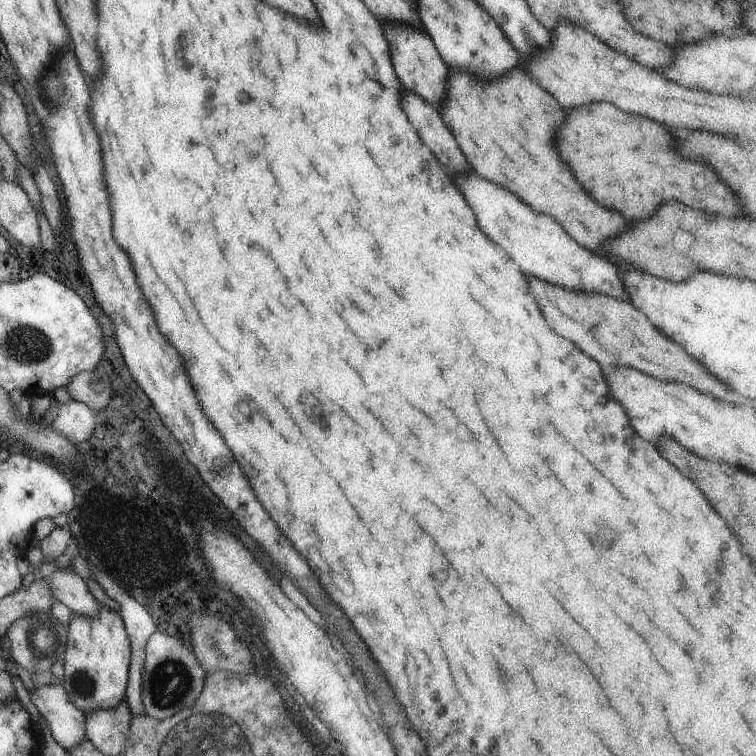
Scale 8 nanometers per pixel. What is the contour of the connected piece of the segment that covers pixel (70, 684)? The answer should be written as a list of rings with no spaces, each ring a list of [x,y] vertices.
[[[99,604],[94,617],[74,614],[66,625],[66,648],[62,658],[62,687],[81,712],[96,708],[108,709],[123,701],[131,656],[119,613]]]

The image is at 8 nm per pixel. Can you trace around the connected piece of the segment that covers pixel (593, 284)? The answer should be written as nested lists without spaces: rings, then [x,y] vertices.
[[[469,170],[469,176],[467,172],[455,176],[455,182],[465,196],[469,208],[473,210],[481,232],[485,232],[495,244],[499,244],[507,252],[507,256],[517,262],[523,274],[535,276],[567,290],[609,294],[613,298],[629,300],[617,270],[603,258],[597,258],[577,246],[569,236],[565,236],[559,224],[551,220],[551,216],[535,214],[529,206],[521,204],[517,196],[511,196],[511,192],[505,192],[505,188],[479,178],[473,170]]]

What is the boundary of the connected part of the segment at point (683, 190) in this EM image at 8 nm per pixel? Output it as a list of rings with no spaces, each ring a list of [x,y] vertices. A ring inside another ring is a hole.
[[[589,101],[571,108],[555,134],[557,152],[581,188],[597,204],[621,212],[627,220],[647,218],[661,202],[679,200],[685,206],[735,216],[739,210],[733,192],[711,168],[683,160],[675,152],[669,130],[649,118],[623,112],[608,101]]]

